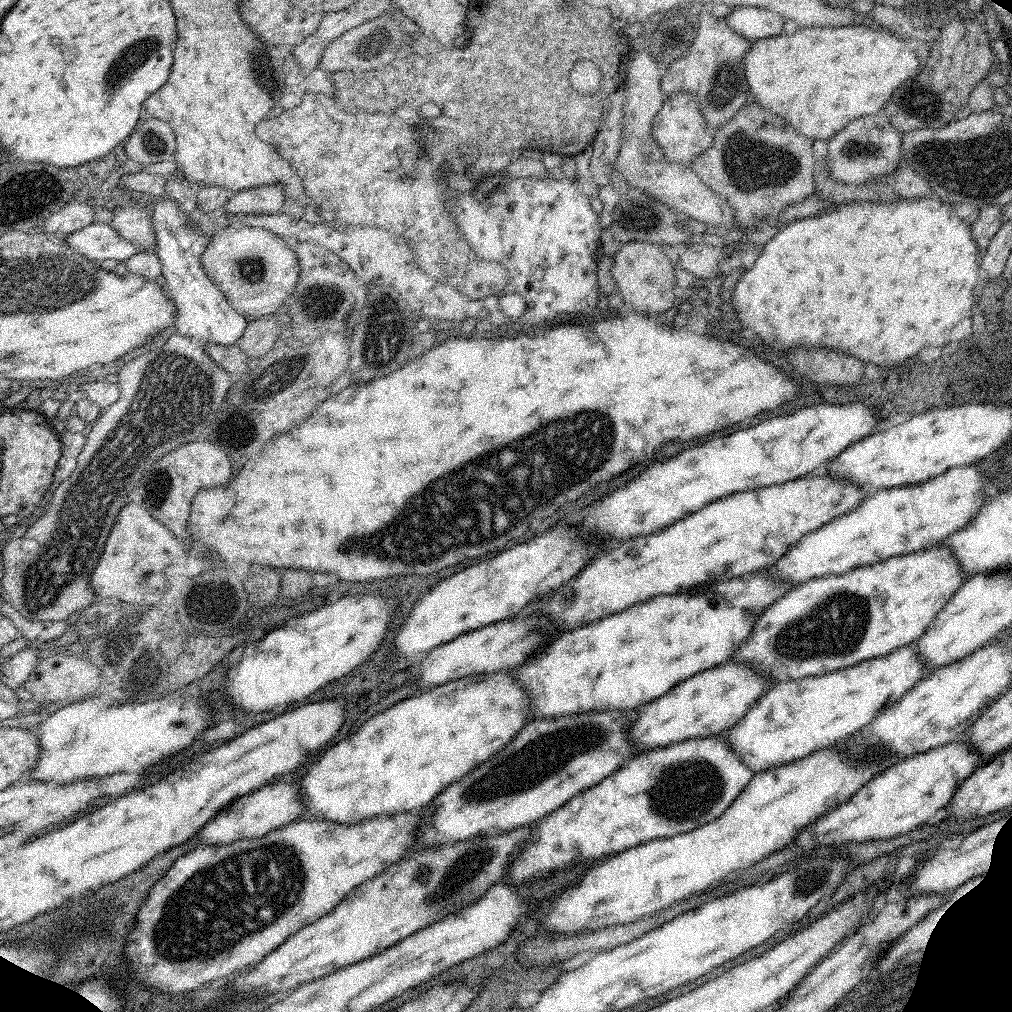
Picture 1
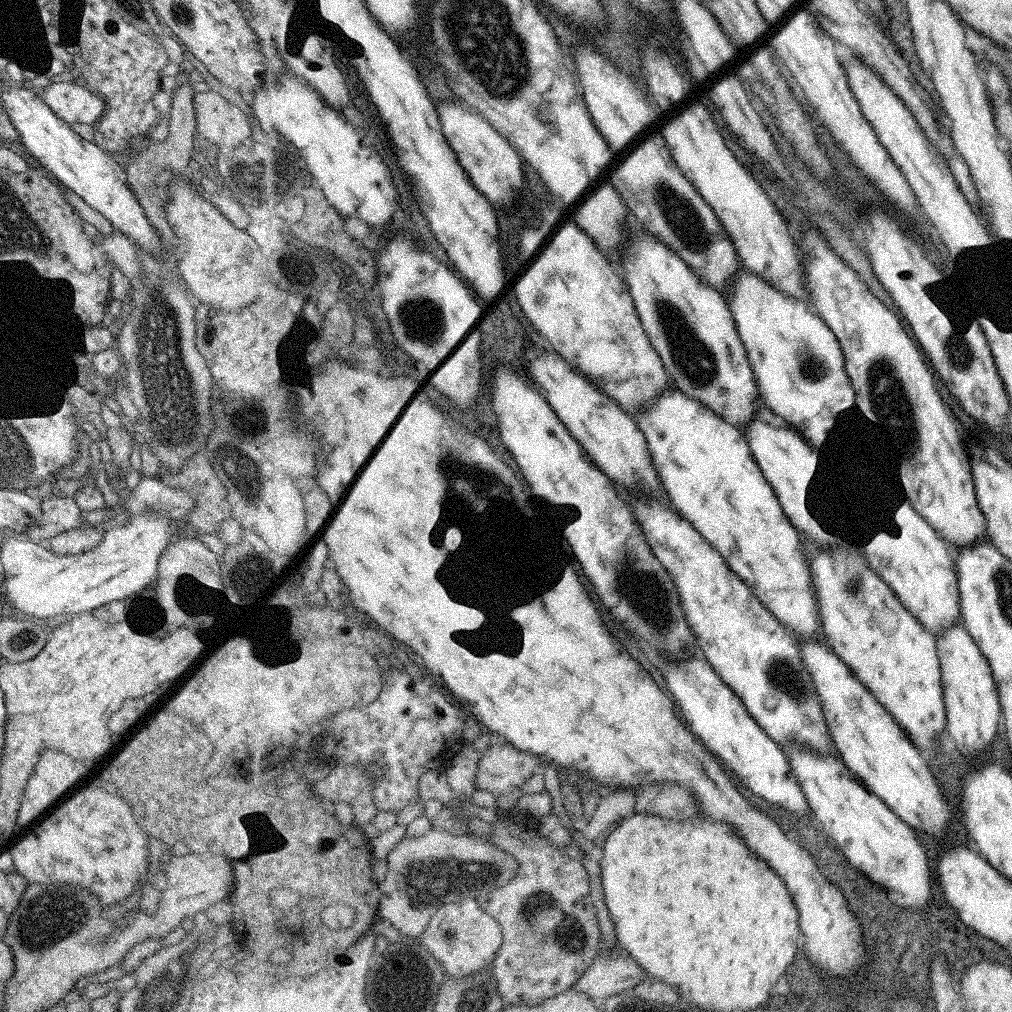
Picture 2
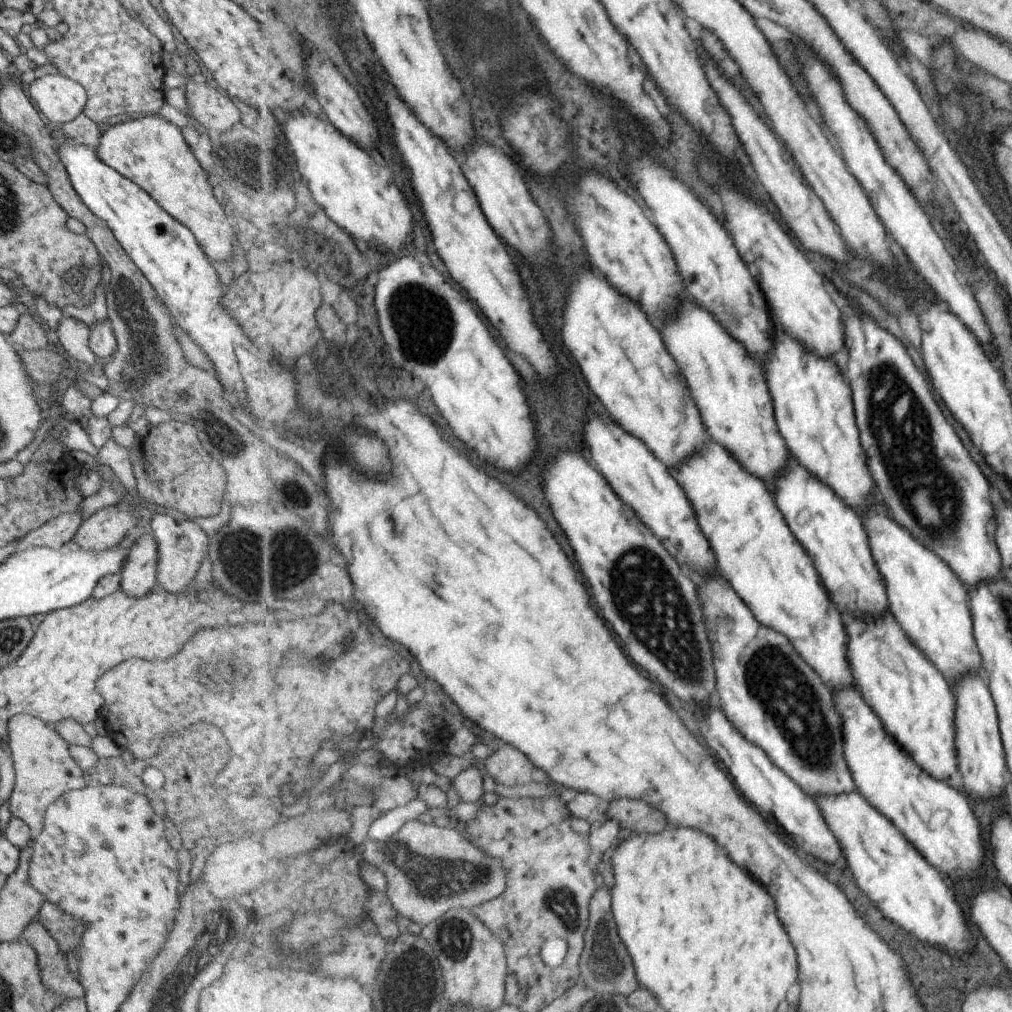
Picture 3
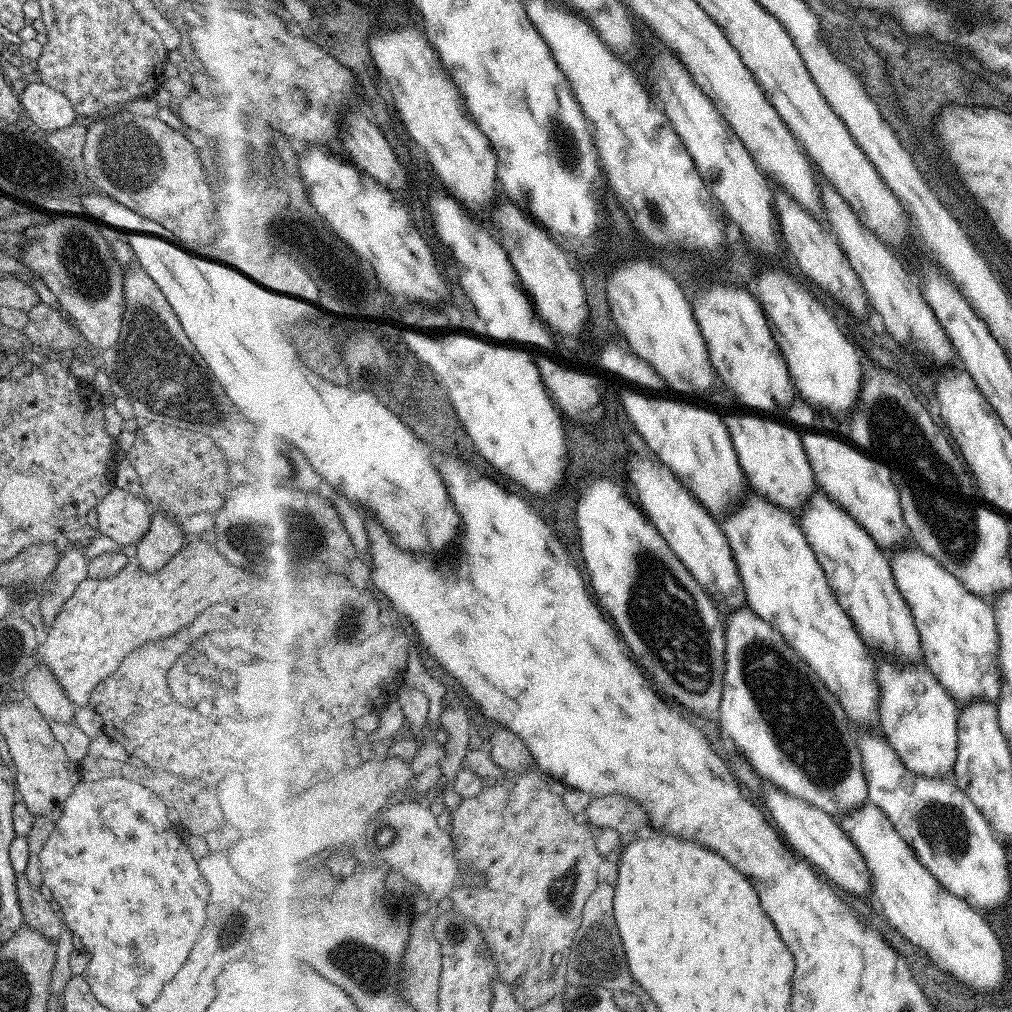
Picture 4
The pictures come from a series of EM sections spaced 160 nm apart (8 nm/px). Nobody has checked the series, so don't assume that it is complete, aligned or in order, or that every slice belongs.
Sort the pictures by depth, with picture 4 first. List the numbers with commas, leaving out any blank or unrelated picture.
4, 3, 2, 1

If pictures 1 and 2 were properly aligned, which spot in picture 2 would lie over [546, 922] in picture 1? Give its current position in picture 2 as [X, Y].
[747, 162]

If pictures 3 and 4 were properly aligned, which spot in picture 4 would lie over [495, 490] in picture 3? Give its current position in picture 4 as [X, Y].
[498, 471]

